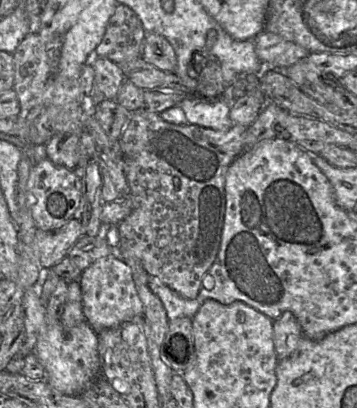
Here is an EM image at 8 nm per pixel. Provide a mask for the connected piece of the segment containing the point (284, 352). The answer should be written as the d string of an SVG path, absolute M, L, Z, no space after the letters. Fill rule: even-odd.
M286 311L273 321L273 340L278 361L291 356L302 336L303 331L293 313Z

